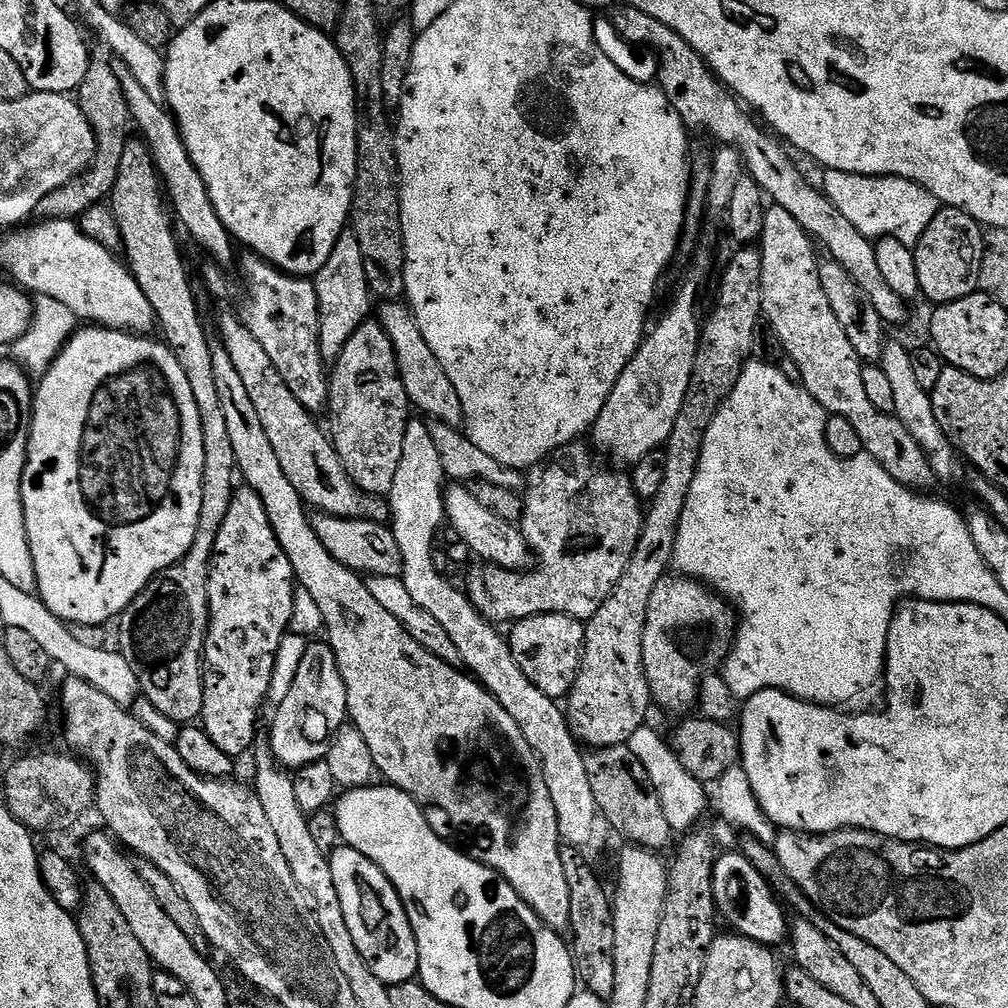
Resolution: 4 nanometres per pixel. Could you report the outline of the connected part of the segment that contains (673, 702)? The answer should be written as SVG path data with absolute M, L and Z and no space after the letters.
M679 574L664 575L654 586L654 594L650 594L650 610L646 610L646 630L642 634L644 677L650 686L653 705L664 712L691 713L688 711L697 707L704 677L715 673L732 653L737 627L738 617L732 605L707 584Z

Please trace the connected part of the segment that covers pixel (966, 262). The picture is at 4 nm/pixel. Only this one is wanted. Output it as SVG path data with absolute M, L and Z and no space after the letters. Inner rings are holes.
M941 207L934 222L926 226L926 234L922 234L914 251L920 296L928 299L932 306L958 302L958 298L966 298L979 289L984 232L982 225L970 214L957 208Z

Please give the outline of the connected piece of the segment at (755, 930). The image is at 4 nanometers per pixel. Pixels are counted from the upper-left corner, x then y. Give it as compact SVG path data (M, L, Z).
M743 851L717 855L712 868L712 890L716 911L729 924L733 933L750 938L759 944L777 946L789 939L790 920L784 917L786 908L778 899L767 878L744 857Z

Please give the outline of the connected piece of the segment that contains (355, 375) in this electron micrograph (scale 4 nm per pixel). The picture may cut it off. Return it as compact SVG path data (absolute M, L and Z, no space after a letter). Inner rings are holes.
M375 319L365 320L358 330L354 330L350 342L346 342L342 354L331 365L327 416L326 431L338 458L342 458L342 466L346 466L346 474L350 474L352 481L366 494L387 497L394 486L394 477L398 475L398 465L402 463L402 438L406 438L410 405L406 386L402 386L394 346Z

